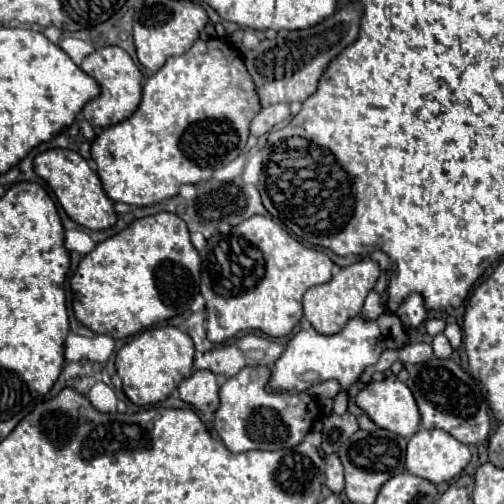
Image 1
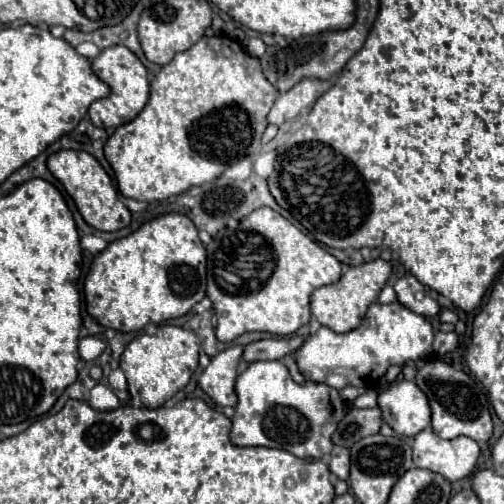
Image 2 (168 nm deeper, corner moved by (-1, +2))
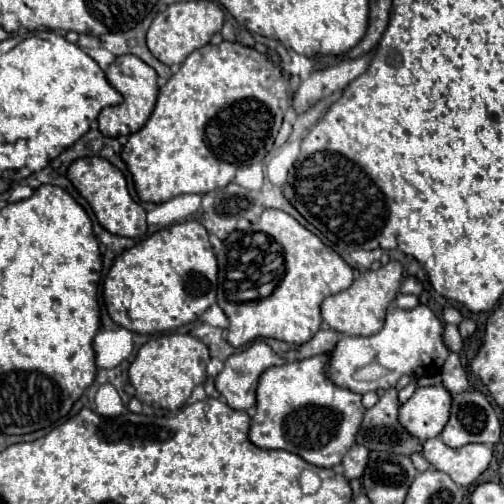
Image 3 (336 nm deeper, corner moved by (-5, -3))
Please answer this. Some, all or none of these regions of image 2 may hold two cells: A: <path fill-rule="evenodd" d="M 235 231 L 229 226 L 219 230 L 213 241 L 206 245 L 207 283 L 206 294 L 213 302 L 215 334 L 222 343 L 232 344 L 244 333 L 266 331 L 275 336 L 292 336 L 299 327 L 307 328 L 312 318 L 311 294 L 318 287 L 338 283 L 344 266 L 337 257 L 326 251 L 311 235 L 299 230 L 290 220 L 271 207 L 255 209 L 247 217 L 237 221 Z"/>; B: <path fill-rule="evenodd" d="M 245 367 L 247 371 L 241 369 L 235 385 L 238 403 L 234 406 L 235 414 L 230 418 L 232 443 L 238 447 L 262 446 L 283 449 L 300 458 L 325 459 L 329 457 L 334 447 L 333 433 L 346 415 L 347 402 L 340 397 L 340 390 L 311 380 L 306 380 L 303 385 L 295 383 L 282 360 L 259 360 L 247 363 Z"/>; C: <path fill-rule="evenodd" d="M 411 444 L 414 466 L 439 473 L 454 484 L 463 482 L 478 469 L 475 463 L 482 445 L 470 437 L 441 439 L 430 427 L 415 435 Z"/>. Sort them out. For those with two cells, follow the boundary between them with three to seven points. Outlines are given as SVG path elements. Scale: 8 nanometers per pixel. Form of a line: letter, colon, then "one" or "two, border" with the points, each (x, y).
A: one
B: one
C: one

